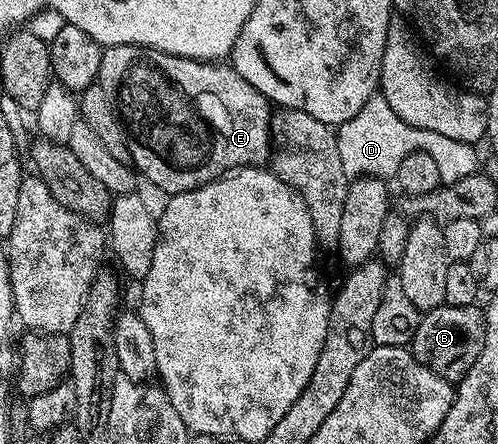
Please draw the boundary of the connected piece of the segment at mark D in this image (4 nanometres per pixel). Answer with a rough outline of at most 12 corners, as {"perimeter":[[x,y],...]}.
{"perimeter":[[380,93],[337,124],[350,177],[397,176],[413,151],[443,183],[479,170],[475,144],[400,121]]}

